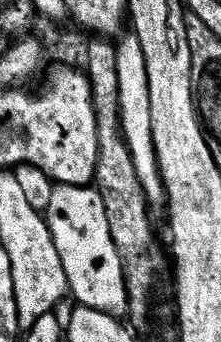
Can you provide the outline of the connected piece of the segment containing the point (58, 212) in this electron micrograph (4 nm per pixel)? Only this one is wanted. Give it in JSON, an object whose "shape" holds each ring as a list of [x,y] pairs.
{"shape":[[[59,184],[52,194],[52,206],[48,206],[44,215],[52,242],[56,242],[56,251],[60,253],[60,262],[64,262],[64,274],[68,274],[69,295],[75,296],[75,301],[84,307],[125,317],[130,311],[125,266],[112,238],[101,191],[94,186],[77,188]]]}

